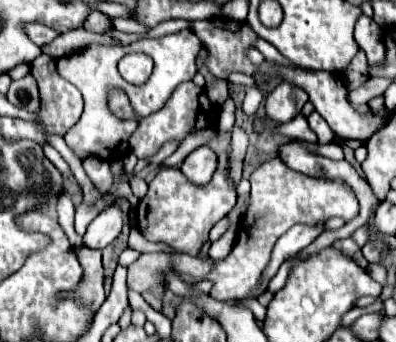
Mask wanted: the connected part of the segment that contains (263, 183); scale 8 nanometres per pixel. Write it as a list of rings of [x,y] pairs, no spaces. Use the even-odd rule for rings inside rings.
[[[259,166],[249,180],[251,180],[251,206],[241,222],[237,242],[229,256],[217,260],[215,268],[207,276],[207,280],[213,280],[211,296],[217,300],[239,300],[255,292],[275,242],[291,226],[295,224],[315,226],[335,216],[349,222],[359,214],[359,202],[355,194],[341,180],[311,178],[297,170],[265,172],[265,166]]]

